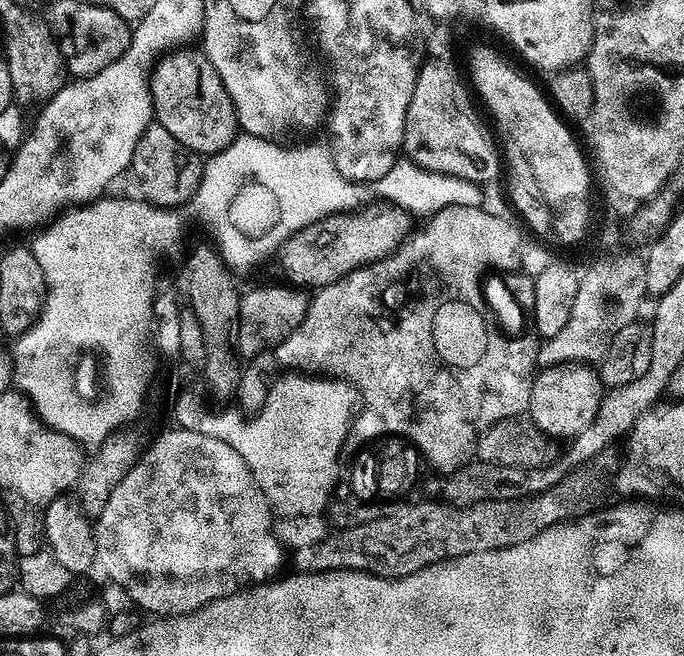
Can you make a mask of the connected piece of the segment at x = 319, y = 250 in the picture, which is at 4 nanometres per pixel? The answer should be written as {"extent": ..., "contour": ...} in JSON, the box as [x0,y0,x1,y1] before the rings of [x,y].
{"extent":[278,206,406,290],"contour":[[[395,206],[380,207],[384,208],[378,209],[377,212],[364,212],[368,210],[360,210],[356,213],[345,213],[339,216],[328,216],[327,219],[314,222],[313,224],[311,224],[310,226],[306,226],[302,230],[298,230],[290,238],[286,238],[286,242],[278,250],[278,257],[280,256],[280,272],[285,276],[286,279],[288,279],[285,281],[287,281],[287,283],[291,285],[291,287],[299,290],[319,290],[321,288],[325,288],[326,286],[330,286],[334,282],[338,282],[338,278],[342,278],[346,274],[350,274],[353,270],[355,270],[355,268],[360,267],[360,265],[362,264],[372,264],[375,260],[384,259],[384,257],[387,256],[388,253],[391,252],[392,249],[400,243],[402,237],[405,235],[406,227],[404,228],[404,219],[406,219],[406,213],[403,208],[398,208]]]}

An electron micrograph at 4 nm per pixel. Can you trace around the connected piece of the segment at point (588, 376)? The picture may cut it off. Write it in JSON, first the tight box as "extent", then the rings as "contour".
{"extent":[527,365,602,442],"contour":[[[556,365],[553,368],[543,368],[537,371],[532,381],[527,415],[531,423],[545,436],[568,442],[572,437],[582,434],[582,430],[586,430],[590,422],[594,422],[594,414],[598,414],[601,395],[602,385],[595,367]]]}

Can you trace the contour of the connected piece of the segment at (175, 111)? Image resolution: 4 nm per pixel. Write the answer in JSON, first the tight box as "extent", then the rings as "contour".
{"extent":[150,46,236,158],"contour":[[[181,46],[163,53],[152,69],[150,89],[155,123],[166,126],[190,151],[207,158],[236,139],[236,108],[230,102],[230,94],[226,94],[226,86],[222,86],[222,78],[218,78],[218,70],[214,70],[203,51]]]}

